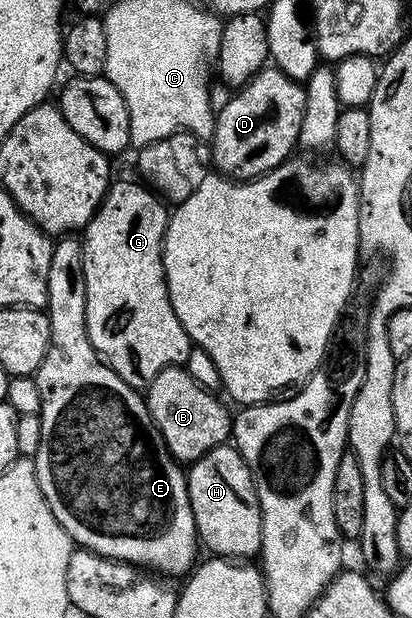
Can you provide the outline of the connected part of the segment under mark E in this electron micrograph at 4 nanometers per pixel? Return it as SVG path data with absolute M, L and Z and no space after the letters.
M63 237L51 248L51 260L49 261L49 281L47 282L47 316L51 319L51 348L45 353L45 361L41 361L34 378L37 381L37 389L41 389L41 409L39 410L41 437L40 444L33 456L35 461L35 476L37 485L61 529L69 533L72 544L80 548L97 553L106 559L115 559L119 563L126 563L136 569L152 567L160 576L183 575L196 566L195 547L197 548L197 536L195 533L195 518L187 492L187 471L176 460L171 458L167 446L163 440L163 434L155 427L151 420L151 414L147 408L147 400L136 388L130 387L113 369L101 361L101 356L93 349L93 345L87 336L85 325L85 273L83 272L83 244L77 237Z

